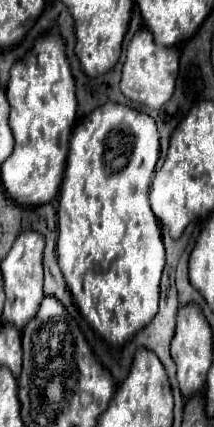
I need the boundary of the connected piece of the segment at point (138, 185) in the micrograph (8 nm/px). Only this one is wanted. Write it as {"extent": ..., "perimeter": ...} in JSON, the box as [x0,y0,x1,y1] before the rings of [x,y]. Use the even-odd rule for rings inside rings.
{"extent":[57,102,165,344],"perimeter":[[[105,102],[87,114],[71,134],[67,170],[57,206],[57,256],[83,318],[109,344],[125,344],[141,332],[157,312],[159,282],[165,266],[161,226],[149,208],[149,184],[159,160],[159,134],[153,118],[117,102]]]}

